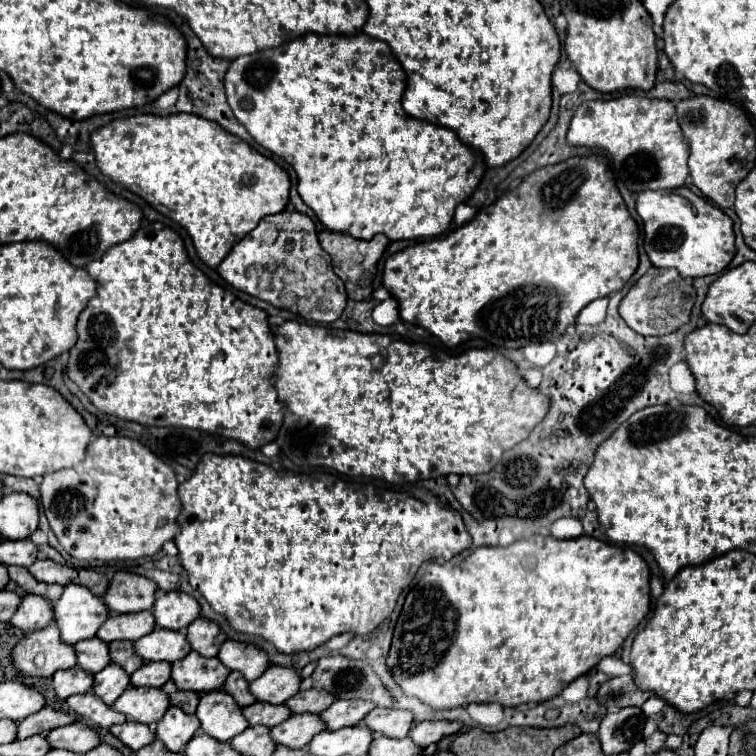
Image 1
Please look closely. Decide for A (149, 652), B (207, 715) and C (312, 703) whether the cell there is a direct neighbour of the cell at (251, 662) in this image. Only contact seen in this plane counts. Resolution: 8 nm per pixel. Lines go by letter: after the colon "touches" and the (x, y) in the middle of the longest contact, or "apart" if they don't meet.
A: apart
B: apart
C: apart

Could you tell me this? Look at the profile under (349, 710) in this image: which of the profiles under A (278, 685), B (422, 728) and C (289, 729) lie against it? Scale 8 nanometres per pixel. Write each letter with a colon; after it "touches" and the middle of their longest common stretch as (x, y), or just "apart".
A: apart
B: apart
C: touches (323, 720)

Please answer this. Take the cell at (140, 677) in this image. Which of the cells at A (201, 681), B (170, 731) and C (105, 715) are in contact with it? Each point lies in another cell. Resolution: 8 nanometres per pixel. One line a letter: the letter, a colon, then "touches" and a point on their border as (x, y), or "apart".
A: touches (171, 670)
B: apart
C: apart

